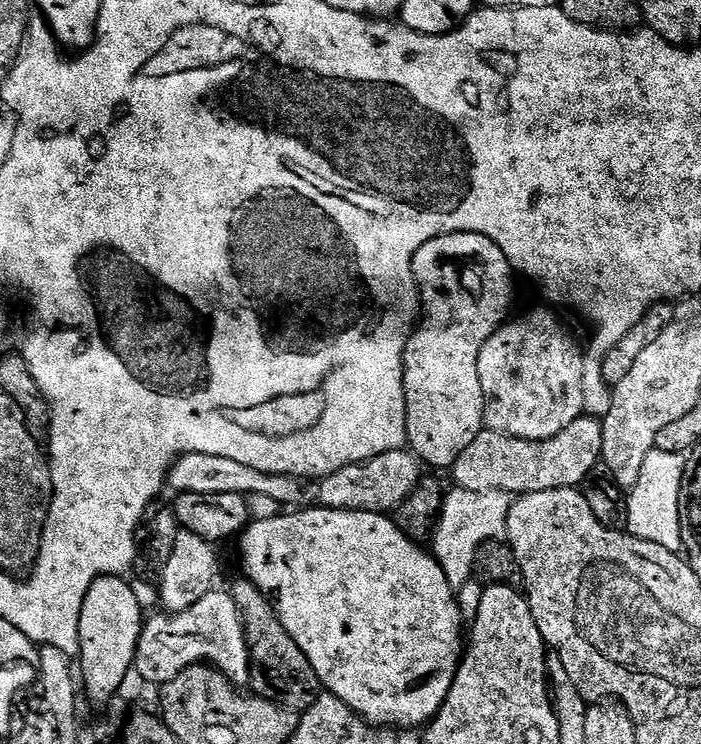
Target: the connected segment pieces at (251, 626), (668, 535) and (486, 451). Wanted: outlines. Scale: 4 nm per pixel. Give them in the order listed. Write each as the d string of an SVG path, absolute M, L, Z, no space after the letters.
M239 578L230 587L232 601L240 612L240 620L244 624L244 638L248 644L248 663L252 670L251 691L263 693L263 688L272 692L312 692L321 691L320 680L314 674L310 662L298 645L290 638L290 634L272 608L272 601L261 594L247 578Z
M653 448L642 462L642 474L638 482L627 493L626 528L639 540L662 546L679 553L683 549L680 533L680 487L684 477L685 457L679 452L667 452Z
M585 422L566 426L550 439L518 439L484 429L451 466L453 485L475 492L498 490L513 496L542 490L579 487L592 471L590 428Z

